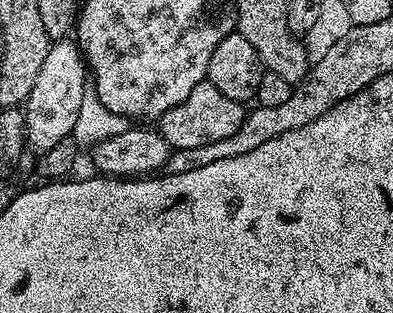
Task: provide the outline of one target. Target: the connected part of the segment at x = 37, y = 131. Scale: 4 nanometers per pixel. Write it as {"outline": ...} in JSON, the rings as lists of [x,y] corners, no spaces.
{"outline":[[[71,37],[61,38],[49,45],[46,60],[42,64],[37,78],[34,79],[34,88],[30,88],[27,99],[22,106],[28,129],[28,146],[31,149],[36,149],[37,155],[44,154],[50,148],[54,148],[54,144],[58,144],[58,140],[71,135],[74,120],[78,120],[78,108],[82,108],[82,96],[86,89],[84,74],[86,75],[84,55],[81,54],[79,45]]]}

